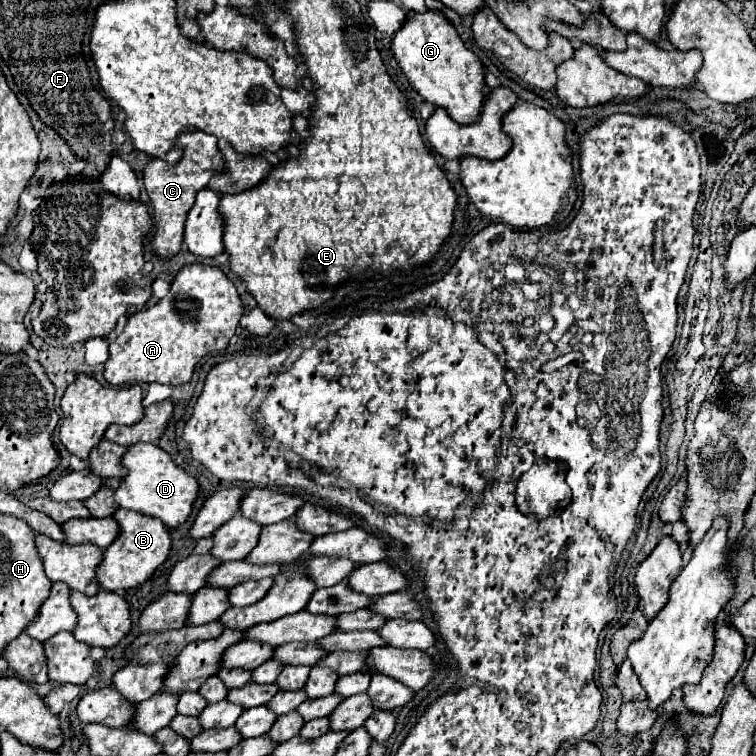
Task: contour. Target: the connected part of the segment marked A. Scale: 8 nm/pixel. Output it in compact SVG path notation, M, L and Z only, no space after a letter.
M189 264L177 274L169 294L159 304L129 316L121 336L109 344L111 356L105 362L105 380L113 386L127 382L187 384L203 356L229 346L243 312L245 304L235 284L219 268Z

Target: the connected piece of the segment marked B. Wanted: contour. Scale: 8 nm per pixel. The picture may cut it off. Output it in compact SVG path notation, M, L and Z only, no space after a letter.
M119 508L113 518L121 526L121 534L117 540L105 550L103 562L97 568L97 580L101 586L109 592L119 592L119 590L129 590L145 584L153 572L167 560L171 552L171 536L165 528L165 524L153 516L145 516L133 510Z

